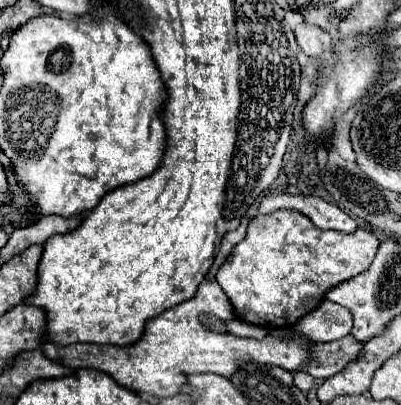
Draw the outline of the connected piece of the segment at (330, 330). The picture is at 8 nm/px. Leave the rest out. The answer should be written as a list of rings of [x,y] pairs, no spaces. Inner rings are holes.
[[[324,299],[316,311],[308,313],[294,327],[296,327],[296,331],[300,331],[302,335],[308,335],[310,339],[334,341],[334,339],[342,339],[350,333],[352,315],[350,315],[350,327],[348,327],[348,309]]]

